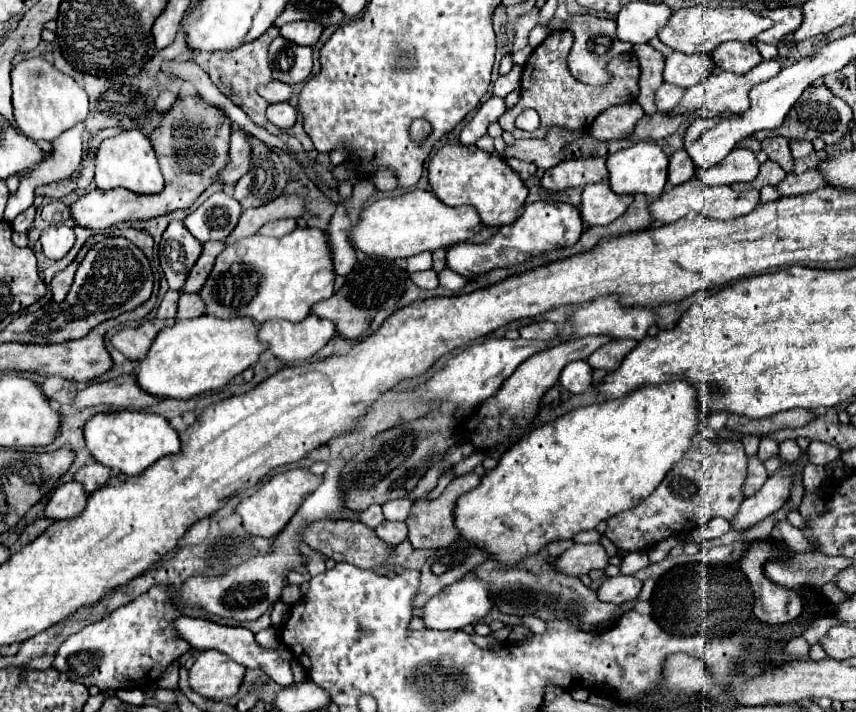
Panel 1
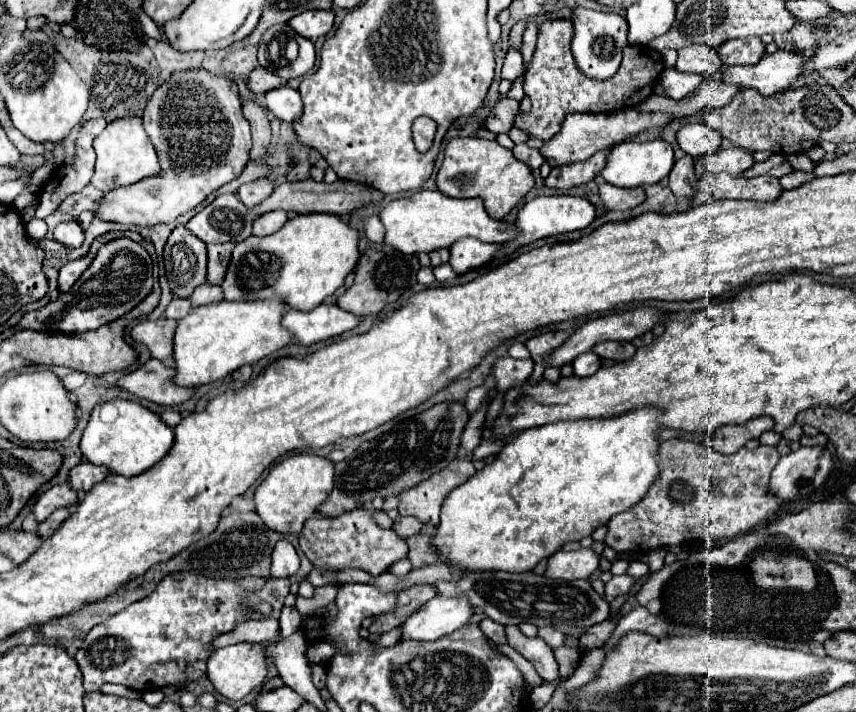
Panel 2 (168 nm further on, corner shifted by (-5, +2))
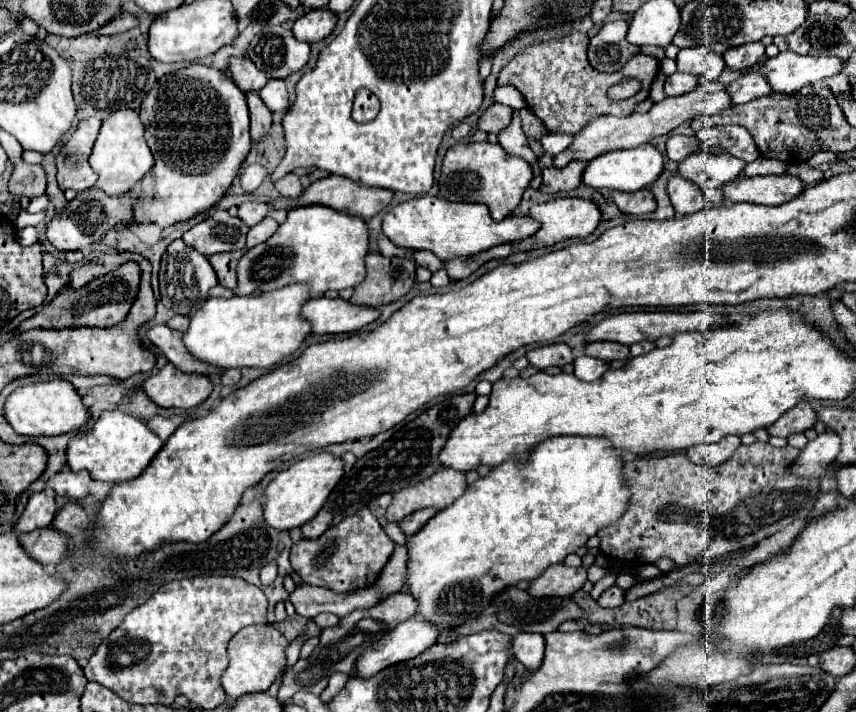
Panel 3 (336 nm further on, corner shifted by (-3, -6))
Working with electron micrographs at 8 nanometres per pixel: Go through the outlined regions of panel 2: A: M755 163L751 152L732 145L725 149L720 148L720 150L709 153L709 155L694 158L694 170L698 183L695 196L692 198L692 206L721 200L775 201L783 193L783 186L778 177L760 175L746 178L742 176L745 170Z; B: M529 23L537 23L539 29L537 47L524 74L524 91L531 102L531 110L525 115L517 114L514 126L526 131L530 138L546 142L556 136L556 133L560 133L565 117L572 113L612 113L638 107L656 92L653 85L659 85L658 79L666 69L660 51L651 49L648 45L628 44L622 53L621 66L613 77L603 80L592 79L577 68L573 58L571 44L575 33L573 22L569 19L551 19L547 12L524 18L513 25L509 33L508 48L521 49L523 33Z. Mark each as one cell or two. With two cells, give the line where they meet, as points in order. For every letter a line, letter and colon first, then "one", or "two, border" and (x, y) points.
A: two, border (741, 175), (731, 175), (722, 171), (707, 173), (698, 180)
B: one

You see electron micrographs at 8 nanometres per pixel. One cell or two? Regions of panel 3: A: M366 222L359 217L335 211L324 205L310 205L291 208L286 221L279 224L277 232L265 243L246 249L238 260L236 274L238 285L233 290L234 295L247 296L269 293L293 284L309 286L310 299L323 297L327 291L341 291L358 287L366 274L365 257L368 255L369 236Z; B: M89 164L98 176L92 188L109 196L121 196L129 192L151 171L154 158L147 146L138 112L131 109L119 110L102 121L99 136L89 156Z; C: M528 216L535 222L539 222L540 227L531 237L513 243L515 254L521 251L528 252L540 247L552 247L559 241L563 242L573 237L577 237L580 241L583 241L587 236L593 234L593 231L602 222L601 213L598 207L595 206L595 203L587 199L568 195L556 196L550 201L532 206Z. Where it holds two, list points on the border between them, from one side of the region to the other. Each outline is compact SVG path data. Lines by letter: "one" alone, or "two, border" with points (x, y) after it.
A: one
B: one
C: one

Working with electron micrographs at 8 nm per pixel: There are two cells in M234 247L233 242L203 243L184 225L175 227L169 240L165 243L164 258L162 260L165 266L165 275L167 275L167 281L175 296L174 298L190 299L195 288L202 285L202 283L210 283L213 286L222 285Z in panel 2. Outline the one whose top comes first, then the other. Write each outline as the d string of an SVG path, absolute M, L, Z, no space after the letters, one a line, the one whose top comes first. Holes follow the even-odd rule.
M178 225L173 229L167 243L165 243L163 263L165 275L174 298L190 299L193 291L207 281L208 252L206 243L198 240L184 225Z
M233 242L206 244L208 252L207 281L210 285L222 285L235 244Z

